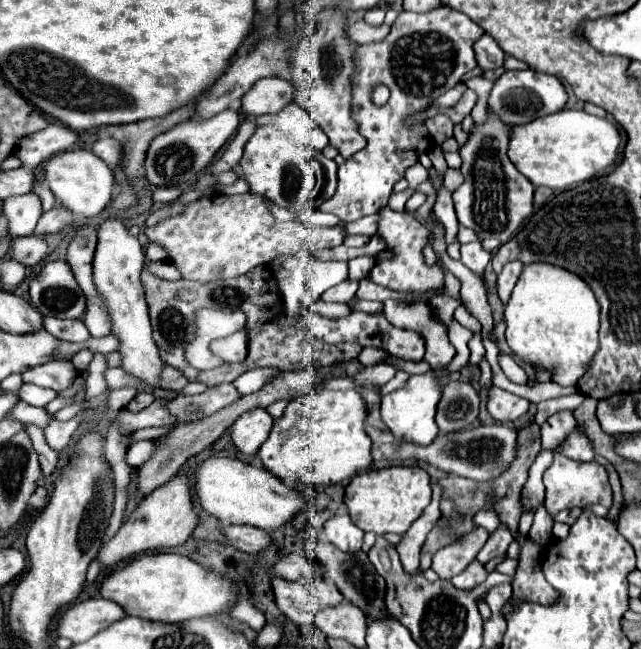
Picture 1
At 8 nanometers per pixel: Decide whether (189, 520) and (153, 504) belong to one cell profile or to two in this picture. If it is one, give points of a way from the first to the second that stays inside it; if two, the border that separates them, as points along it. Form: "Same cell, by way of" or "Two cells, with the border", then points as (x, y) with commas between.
Same cell, by way of (171, 512)

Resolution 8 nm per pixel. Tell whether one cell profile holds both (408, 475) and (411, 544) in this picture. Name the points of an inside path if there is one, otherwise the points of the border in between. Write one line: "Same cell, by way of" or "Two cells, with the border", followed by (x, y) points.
Two cells, with the border (403, 535), (405, 535), (409, 531), (409, 528), (423, 515), (425, 508), (431, 503), (432, 479)

